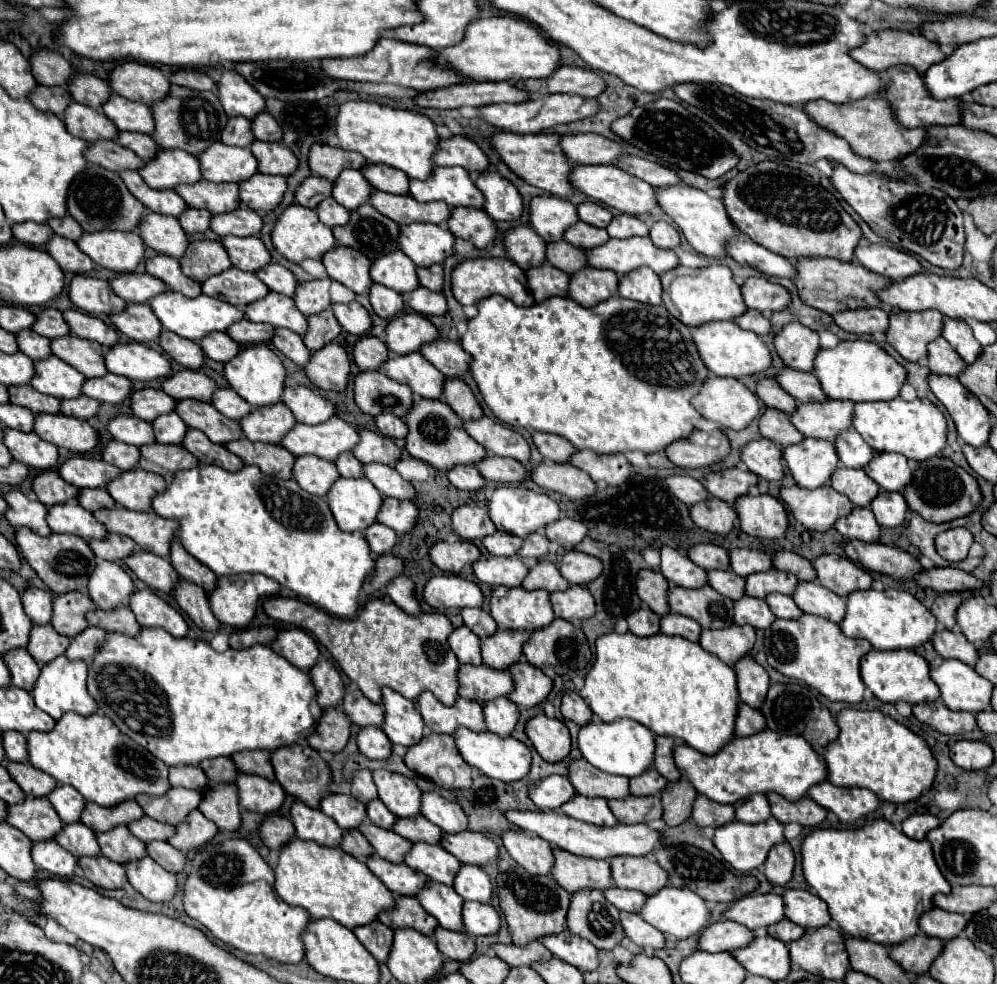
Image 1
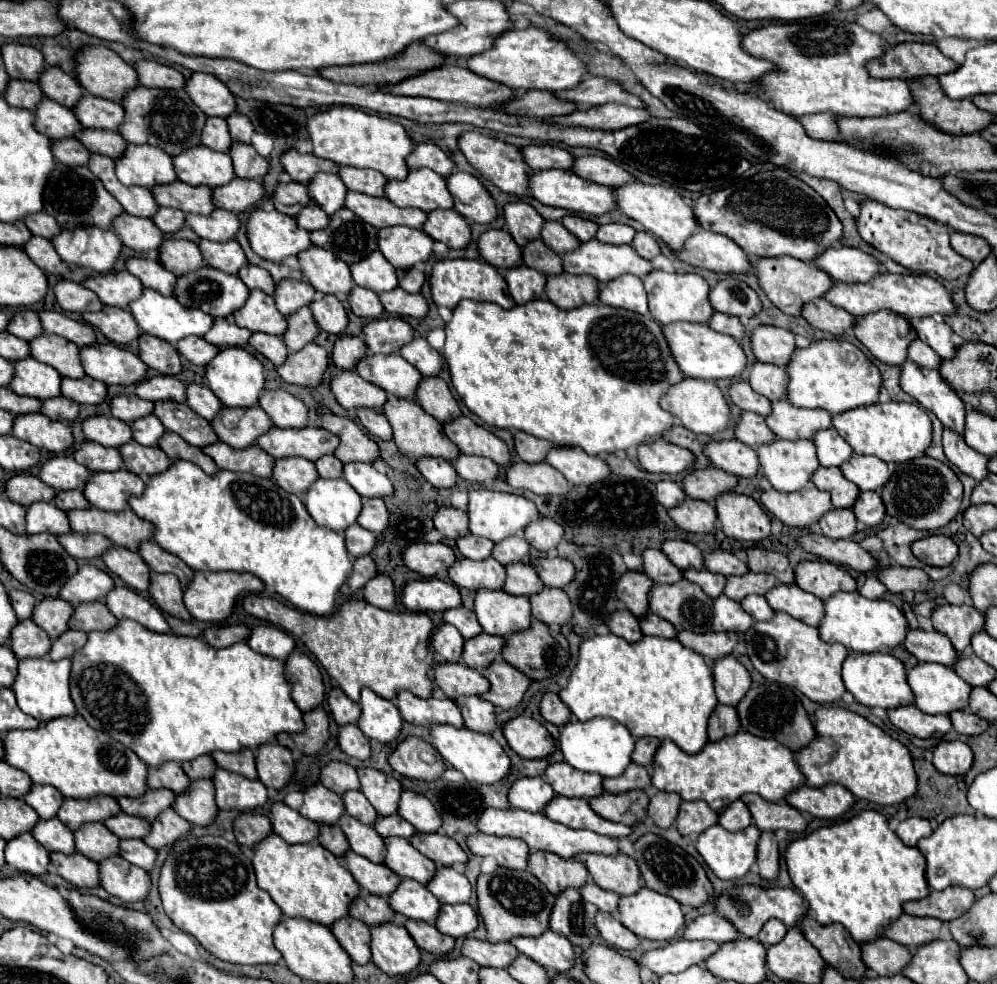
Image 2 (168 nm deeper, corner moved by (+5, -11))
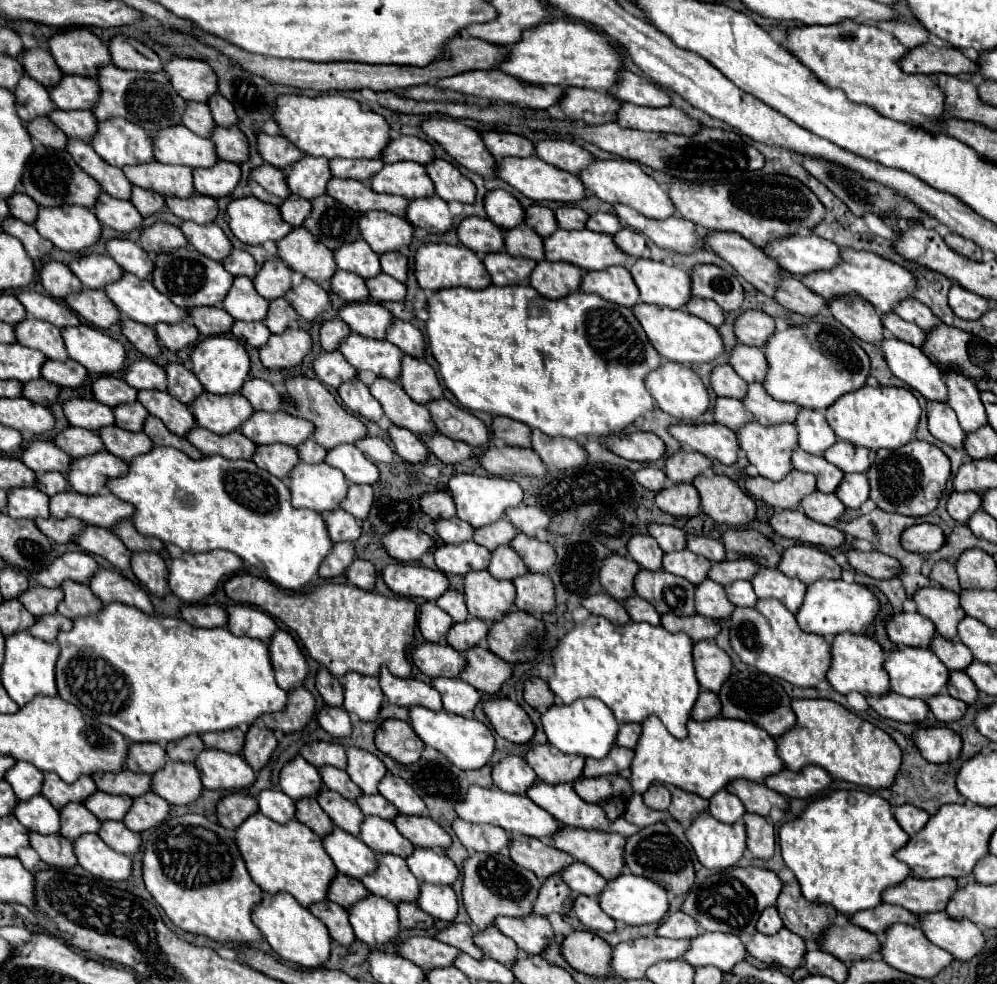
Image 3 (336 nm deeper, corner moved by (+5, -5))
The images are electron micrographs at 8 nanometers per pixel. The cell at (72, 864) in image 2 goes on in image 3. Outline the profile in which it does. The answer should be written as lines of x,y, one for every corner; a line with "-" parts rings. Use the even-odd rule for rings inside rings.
32,832
30,834
30,846
40,854
40,858
48,866
54,866
54,868
74,868
76,866
74,846
62,834
40,836
40,834

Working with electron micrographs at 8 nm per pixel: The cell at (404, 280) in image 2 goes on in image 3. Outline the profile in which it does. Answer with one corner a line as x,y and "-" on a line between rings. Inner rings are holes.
388,252
380,256
380,264
382,264
382,272
400,280
402,284
406,284
408,280
408,258
400,252

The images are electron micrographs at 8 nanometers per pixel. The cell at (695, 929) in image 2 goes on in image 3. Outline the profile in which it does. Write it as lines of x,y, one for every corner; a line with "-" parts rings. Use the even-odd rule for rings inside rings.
676,912
676,914
668,914
664,918
660,928
656,930
656,936
666,936
666,938
696,938
696,934
702,934
702,932
704,930
700,930
700,926
696,926
696,922
692,922
692,918
688,918
688,914

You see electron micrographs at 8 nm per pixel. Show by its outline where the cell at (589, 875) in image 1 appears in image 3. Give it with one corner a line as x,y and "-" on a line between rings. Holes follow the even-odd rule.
516,836
510,844
510,858
528,870
532,870
540,880
550,878
552,874
560,874
566,866
574,862
574,858
554,846
544,844
538,838

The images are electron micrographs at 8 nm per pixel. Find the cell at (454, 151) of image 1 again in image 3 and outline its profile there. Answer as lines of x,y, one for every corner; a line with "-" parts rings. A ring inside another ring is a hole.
394,136
390,144
384,150
382,160
386,164
400,162
400,160
412,160
418,164
428,164
434,160
434,148
430,142
416,138
416,136

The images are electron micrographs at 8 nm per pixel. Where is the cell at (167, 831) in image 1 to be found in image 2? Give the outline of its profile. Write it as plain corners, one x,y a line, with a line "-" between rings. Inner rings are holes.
120,812
120,816
110,816
108,820
104,820
104,826
118,838
142,838
150,828
144,818
130,816
126,812

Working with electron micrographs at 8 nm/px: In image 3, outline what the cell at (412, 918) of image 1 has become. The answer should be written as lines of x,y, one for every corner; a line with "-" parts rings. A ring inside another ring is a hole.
338,874
328,890
328,900
340,904
342,908
350,908
352,904
368,898
368,888
356,880
356,878
350,878
346,874

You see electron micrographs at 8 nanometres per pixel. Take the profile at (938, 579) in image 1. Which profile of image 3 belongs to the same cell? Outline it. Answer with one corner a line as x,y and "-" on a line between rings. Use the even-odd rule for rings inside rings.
848,550
846,558
856,572
864,572
876,580
890,580
890,578
898,576
902,570
902,566
896,562
896,558
888,558
886,554
880,554
880,552

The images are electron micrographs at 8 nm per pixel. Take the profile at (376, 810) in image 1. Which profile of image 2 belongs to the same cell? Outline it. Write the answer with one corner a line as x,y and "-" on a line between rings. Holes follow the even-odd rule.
348,790
342,794
342,800
344,800
344,808
350,816
354,816
356,820
364,822
364,824
374,824
378,814
376,810
372,808
372,804
364,798
362,792
356,792
356,790

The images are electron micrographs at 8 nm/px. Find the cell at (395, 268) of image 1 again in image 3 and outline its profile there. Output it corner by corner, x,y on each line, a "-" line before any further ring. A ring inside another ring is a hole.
364,240
344,244
340,250
336,250
336,264
346,272
360,274
364,280
374,278
382,272
380,256

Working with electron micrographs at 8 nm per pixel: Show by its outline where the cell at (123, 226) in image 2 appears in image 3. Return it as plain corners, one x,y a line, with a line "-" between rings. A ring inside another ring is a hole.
104,192
96,202
96,216
104,226
110,226
118,232
132,232
142,228
142,216
138,214
136,206
132,206
132,202
112,198

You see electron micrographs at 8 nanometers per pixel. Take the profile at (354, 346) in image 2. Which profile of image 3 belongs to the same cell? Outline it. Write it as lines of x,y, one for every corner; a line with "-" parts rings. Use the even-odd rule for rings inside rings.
342,320
324,322
322,328
320,328
320,342
322,342
322,348
324,348
326,352
338,350
340,342
342,342
350,332
352,332
352,330
350,330
348,324
344,324

